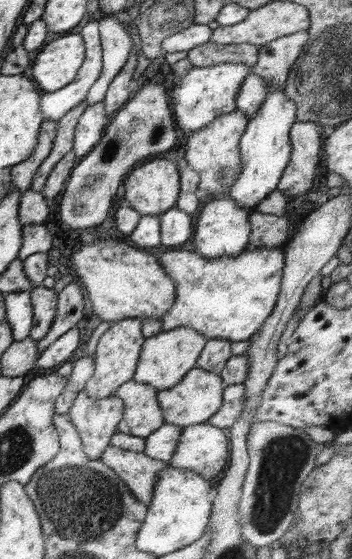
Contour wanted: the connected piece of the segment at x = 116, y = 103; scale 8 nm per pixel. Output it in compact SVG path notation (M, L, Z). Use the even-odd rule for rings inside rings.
M133 48L129 54L128 62L124 64L120 73L112 80L110 88L104 98L104 108L107 110L109 116L114 115L130 101L130 94L134 86L132 75L137 66L137 59L139 54Z

